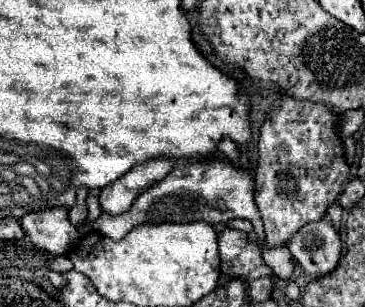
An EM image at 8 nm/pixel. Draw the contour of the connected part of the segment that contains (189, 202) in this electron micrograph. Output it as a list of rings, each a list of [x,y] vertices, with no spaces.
[[[216,157],[210,159],[210,163],[200,163],[200,161],[178,161],[174,169],[152,189],[142,193],[132,207],[122,213],[122,215],[100,215],[94,223],[92,229],[104,233],[112,241],[120,241],[126,233],[130,233],[136,225],[160,225],[160,223],[194,223],[194,221],[206,221],[210,225],[216,223],[228,223],[230,219],[248,219],[254,225],[256,237],[260,239],[260,249],[266,265],[274,271],[278,279],[290,279],[294,271],[294,261],[292,255],[288,253],[286,245],[276,245],[270,247],[266,243],[264,235],[264,225],[260,211],[254,203],[254,179],[248,171],[244,169],[234,169],[228,161]]]

